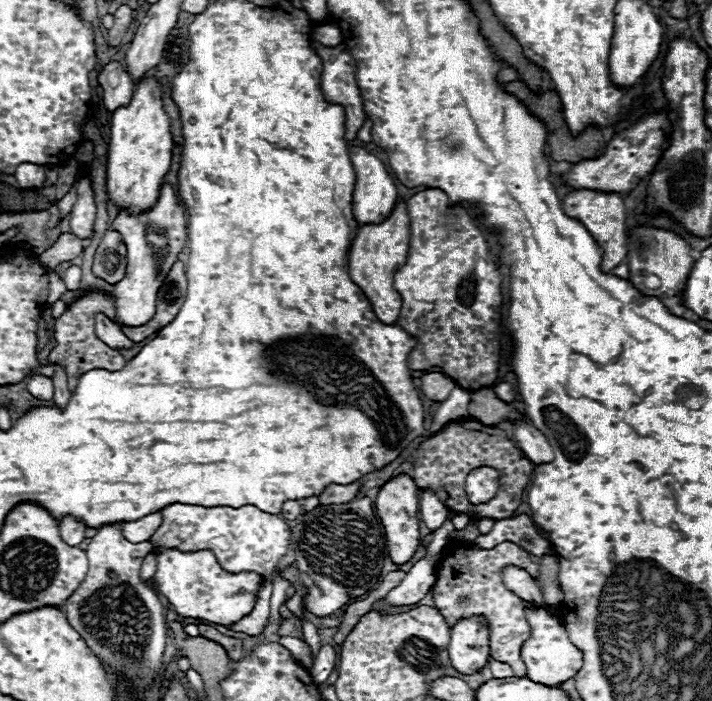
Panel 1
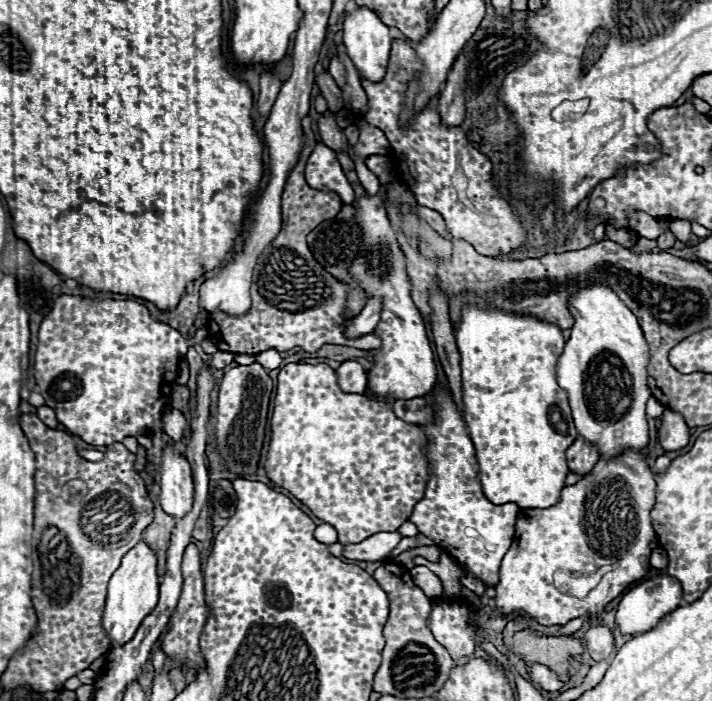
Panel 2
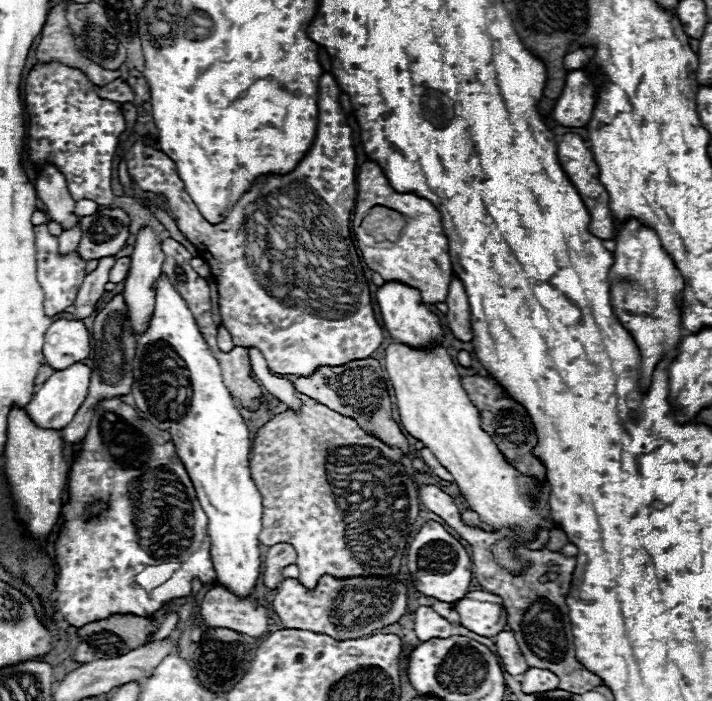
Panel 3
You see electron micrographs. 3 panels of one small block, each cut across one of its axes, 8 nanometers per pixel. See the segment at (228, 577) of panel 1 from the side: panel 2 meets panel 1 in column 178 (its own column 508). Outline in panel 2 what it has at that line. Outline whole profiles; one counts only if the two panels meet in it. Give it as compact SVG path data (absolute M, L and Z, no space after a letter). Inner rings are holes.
M624 452L612 460L600 458L600 462L592 468L590 474L580 478L574 486L566 486L560 492L558 504L550 508L524 508L518 514L516 522L516 540L512 548L506 552L500 566L500 582L496 586L496 606L502 614L516 614L516 610L526 612L532 620L544 626L564 626L570 620L592 612L600 614L608 602L620 596L632 582L646 576L650 570L650 554L652 554L652 518L650 512L654 508L654 488L656 482L646 464L646 456L638 452ZM604 564L620 564L618 570L604 574L594 590L582 600L568 596L568 600L558 600L558 590L554 586L554 574L558 570L576 572L576 574L594 574Z

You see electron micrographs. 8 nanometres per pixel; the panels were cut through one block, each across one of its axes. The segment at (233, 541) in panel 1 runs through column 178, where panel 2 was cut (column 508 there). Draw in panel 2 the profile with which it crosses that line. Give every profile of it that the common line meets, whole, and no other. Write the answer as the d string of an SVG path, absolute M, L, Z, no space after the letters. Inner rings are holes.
M436 384L432 390L432 406L434 406L434 420L424 426L428 444L424 446L424 454L428 464L434 470L430 472L430 480L426 486L426 494L422 502L414 506L410 522L416 524L418 532L430 538L440 548L454 548L446 550L462 570L470 572L474 578L482 580L486 586L496 586L500 576L500 562L508 552L514 540L514 524L518 516L516 504L492 504L480 488L478 482L478 464L476 464L476 450L466 430L466 422L462 420L450 388L446 384ZM472 528L478 534L466 534Z

